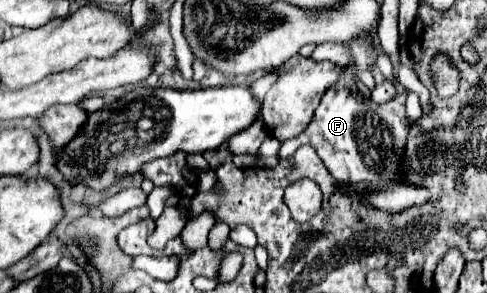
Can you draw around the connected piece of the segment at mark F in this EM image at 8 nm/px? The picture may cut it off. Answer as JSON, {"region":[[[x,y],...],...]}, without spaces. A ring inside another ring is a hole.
{"region":[[[357,40],[349,44],[349,48],[353,62],[345,66],[345,76],[341,76],[341,80],[323,96],[307,130],[293,140],[281,142],[279,158],[289,158],[301,144],[309,144],[317,150],[329,174],[339,184],[357,184],[357,192],[369,194],[367,204],[371,208],[381,208],[391,214],[397,214],[411,206],[421,206],[431,200],[429,190],[407,184],[403,180],[401,170],[407,130],[411,126],[411,120],[405,110],[406,94],[399,94],[395,100],[385,104],[365,100],[355,88],[355,78],[357,72],[375,68],[377,50],[371,50],[371,40]]]}

